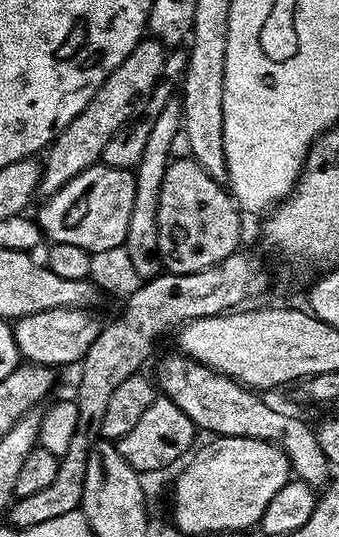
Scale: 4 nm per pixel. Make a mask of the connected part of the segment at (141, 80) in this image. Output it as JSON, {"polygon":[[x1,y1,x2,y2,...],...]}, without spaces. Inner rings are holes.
{"polygon":[[142,38,135,46,135,50,131,50,131,54,127,54,127,58,119,62,117,69,107,78,107,82,103,82,103,86,97,88,91,102,83,106,81,113,53,139,53,143,44,153,39,189,42,197,48,198,55,194,60,188,67,186,71,178,75,178,83,170,100,161,107,142,130,119,129,107,141,95,144,97,156,89,162,79,161,71,167,68,165,55,165,45,152,38]]}

